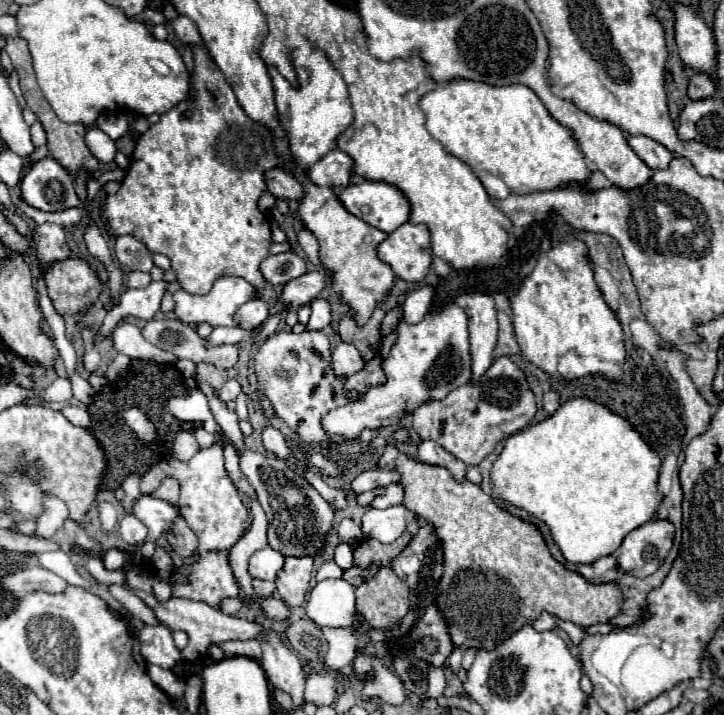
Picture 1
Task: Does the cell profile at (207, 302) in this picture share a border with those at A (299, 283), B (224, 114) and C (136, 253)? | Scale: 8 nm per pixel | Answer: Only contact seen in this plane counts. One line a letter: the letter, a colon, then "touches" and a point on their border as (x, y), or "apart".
A: apart
B: touches (221, 277)
C: apart

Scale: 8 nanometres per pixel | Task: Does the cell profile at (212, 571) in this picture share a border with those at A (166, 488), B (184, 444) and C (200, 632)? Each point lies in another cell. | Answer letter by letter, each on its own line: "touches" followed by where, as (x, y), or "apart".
A: touches (178, 485)
B: touches (184, 460)
C: touches (197, 600)

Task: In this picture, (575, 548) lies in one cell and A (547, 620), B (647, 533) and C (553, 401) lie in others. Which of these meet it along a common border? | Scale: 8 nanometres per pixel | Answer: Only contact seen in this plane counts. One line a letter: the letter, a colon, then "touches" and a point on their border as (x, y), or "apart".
A: apart
B: touches (632, 531)
C: touches (555, 411)

